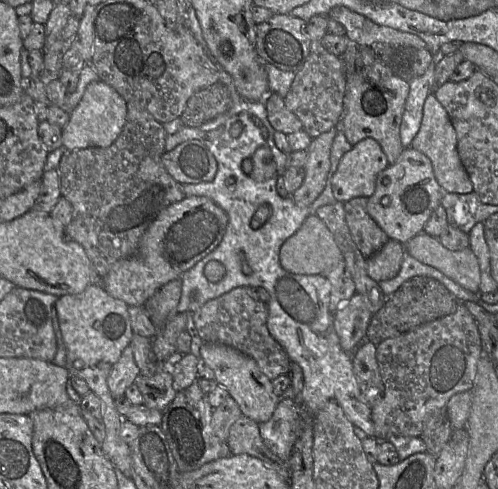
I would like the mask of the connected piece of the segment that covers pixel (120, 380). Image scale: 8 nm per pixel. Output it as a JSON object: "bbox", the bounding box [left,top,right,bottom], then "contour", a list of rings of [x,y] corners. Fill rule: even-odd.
{"bbox":[107,344,139,398],"contour":[[[129,344],[107,377],[107,386],[113,398],[124,396],[126,389],[134,383],[139,374],[133,350]]]}

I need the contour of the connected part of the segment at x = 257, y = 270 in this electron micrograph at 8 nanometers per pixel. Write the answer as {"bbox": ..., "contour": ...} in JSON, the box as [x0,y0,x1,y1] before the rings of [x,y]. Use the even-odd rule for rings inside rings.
{"bbox":[163,83,354,463],"contour":[[[232,83],[232,85],[233,86],[227,86],[227,88],[229,89],[230,95],[231,95],[231,99],[232,99],[232,105],[231,105],[230,109],[227,112],[225,112],[224,114],[215,118],[214,120],[207,122],[199,127],[195,127],[195,128],[188,127],[188,126],[184,125],[184,123],[179,118],[173,120],[171,122],[163,123],[163,127],[164,127],[165,132],[166,132],[165,152],[173,150],[176,146],[178,146],[179,144],[181,144],[183,142],[186,142],[189,140],[199,140],[199,141],[202,141],[206,145],[206,147],[213,154],[213,156],[215,157],[215,159],[218,163],[217,174],[212,182],[202,182],[202,183],[198,183],[198,184],[182,184],[185,195],[187,197],[191,197],[191,196],[208,197],[211,200],[213,200],[217,205],[219,205],[228,215],[228,225],[227,225],[225,234],[224,234],[220,244],[210,254],[208,254],[206,257],[204,257],[199,262],[197,262],[191,269],[189,269],[188,271],[186,271],[182,274],[182,276],[181,276],[181,279],[182,279],[181,298],[179,301],[179,305],[177,307],[177,312],[193,313],[196,310],[198,310],[199,308],[201,308],[209,300],[217,298],[217,297],[229,292],[230,290],[232,290],[236,287],[256,287],[256,286],[259,286],[259,287],[265,288],[268,291],[268,293],[270,295],[270,300],[268,302],[268,319],[267,319],[268,331],[271,334],[271,336],[284,348],[284,350],[288,354],[288,356],[292,360],[292,362],[296,362],[301,367],[302,372],[303,372],[303,379],[304,379],[304,386],[303,386],[303,390],[302,390],[302,394],[301,394],[301,404],[296,402],[295,400],[293,400],[293,404],[291,404],[291,405],[285,405],[282,403],[278,403],[271,418],[267,422],[263,422],[263,423],[258,424],[260,436],[261,436],[264,444],[266,445],[266,447],[269,448],[283,462],[288,463],[293,445],[294,445],[294,443],[295,443],[295,441],[300,433],[301,425],[305,421],[312,421],[312,428],[313,428],[313,418],[314,418],[315,414],[324,406],[325,403],[327,403],[329,401],[337,401],[337,400],[341,400],[341,399],[345,399],[345,398],[354,398],[354,378],[353,378],[353,373],[352,373],[352,354],[349,354],[342,349],[342,347],[340,345],[339,338],[336,334],[336,331],[334,328],[334,313],[332,313],[330,310],[330,293],[331,293],[330,282],[328,281],[328,279],[324,275],[319,275],[319,274],[300,275],[300,274],[290,273],[289,271],[285,270],[281,266],[280,260],[279,260],[279,250],[280,250],[281,245],[285,242],[285,240],[287,240],[290,236],[292,236],[295,232],[297,232],[299,230],[299,228],[302,226],[302,224],[307,219],[307,217],[310,215],[314,215],[318,208],[325,206],[325,205],[333,204],[337,200],[334,198],[334,195],[333,195],[332,179],[331,179],[331,175],[330,175],[331,171],[328,172],[326,185],[325,185],[323,192],[309,207],[299,207],[298,205],[296,205],[296,203],[294,202],[294,200],[291,197],[290,198],[282,198],[277,193],[277,190],[276,190],[276,178],[272,178],[272,179],[269,179],[269,180],[263,181],[263,182],[257,182],[257,181],[251,179],[243,171],[242,162],[245,159],[251,159],[251,157],[253,156],[253,154],[255,153],[255,151],[259,147],[268,146],[272,151],[272,155],[273,155],[274,161],[276,163],[277,169],[279,171],[279,174],[282,174],[282,172],[285,170],[285,166],[286,166],[286,162],[287,162],[287,154],[284,153],[283,151],[281,151],[275,144],[275,141],[274,141],[275,130],[271,126],[270,122],[268,121],[267,111],[266,111],[266,107],[265,107],[264,102],[261,102],[261,101],[252,102],[252,101],[248,101],[248,100],[244,99],[237,92],[234,83]],[[234,123],[240,123],[242,125],[242,133],[237,138],[232,137],[230,134],[230,128]],[[263,204],[269,205],[270,215],[268,216],[266,221],[259,228],[254,229],[251,227],[251,220],[255,216],[257,210]],[[211,260],[221,262],[226,269],[225,276],[220,282],[212,283],[204,275],[204,267]]]}

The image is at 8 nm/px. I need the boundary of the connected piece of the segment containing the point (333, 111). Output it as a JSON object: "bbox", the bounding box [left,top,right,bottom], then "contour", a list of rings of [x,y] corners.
{"bbox":[284,41,346,139],"contour":[[[312,41],[307,59],[295,73],[291,88],[284,97],[286,107],[300,119],[303,130],[312,139],[333,128],[341,129],[346,83],[342,59],[328,52],[320,42]]]}

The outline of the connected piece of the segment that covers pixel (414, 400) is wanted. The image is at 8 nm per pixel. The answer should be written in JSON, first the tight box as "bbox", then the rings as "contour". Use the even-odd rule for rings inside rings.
{"bbox":[371,302,482,441],"contour":[[[463,302],[455,312],[418,326],[401,335],[385,339],[376,345],[376,360],[383,383],[383,396],[371,410],[371,419],[378,441],[389,436],[420,436],[425,423],[440,410],[445,410],[449,399],[461,392],[471,391],[477,363],[482,352],[478,323]]]}

